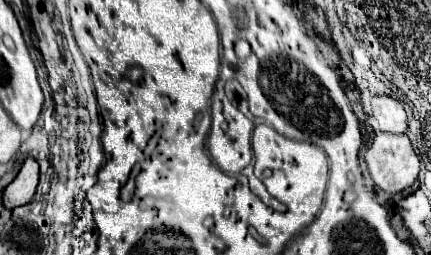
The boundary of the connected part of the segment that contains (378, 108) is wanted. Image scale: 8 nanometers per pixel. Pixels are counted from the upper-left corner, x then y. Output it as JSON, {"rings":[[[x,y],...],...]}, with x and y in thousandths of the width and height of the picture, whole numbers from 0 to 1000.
{"rings":[[[905,376],[863,384],[863,455],[886,518],[910,518],[910,525],[942,518],[942,439],[933,408]]]}

